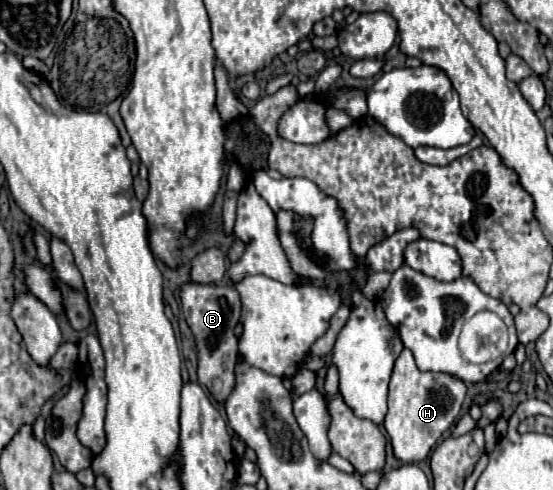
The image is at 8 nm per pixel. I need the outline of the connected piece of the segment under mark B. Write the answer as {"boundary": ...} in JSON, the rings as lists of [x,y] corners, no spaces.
{"boundary":[[[185,284],[181,288],[181,308],[195,338],[195,350],[199,356],[199,384],[205,386],[219,404],[223,404],[235,388],[235,364],[239,350],[233,326],[241,316],[239,294],[231,284]]]}

